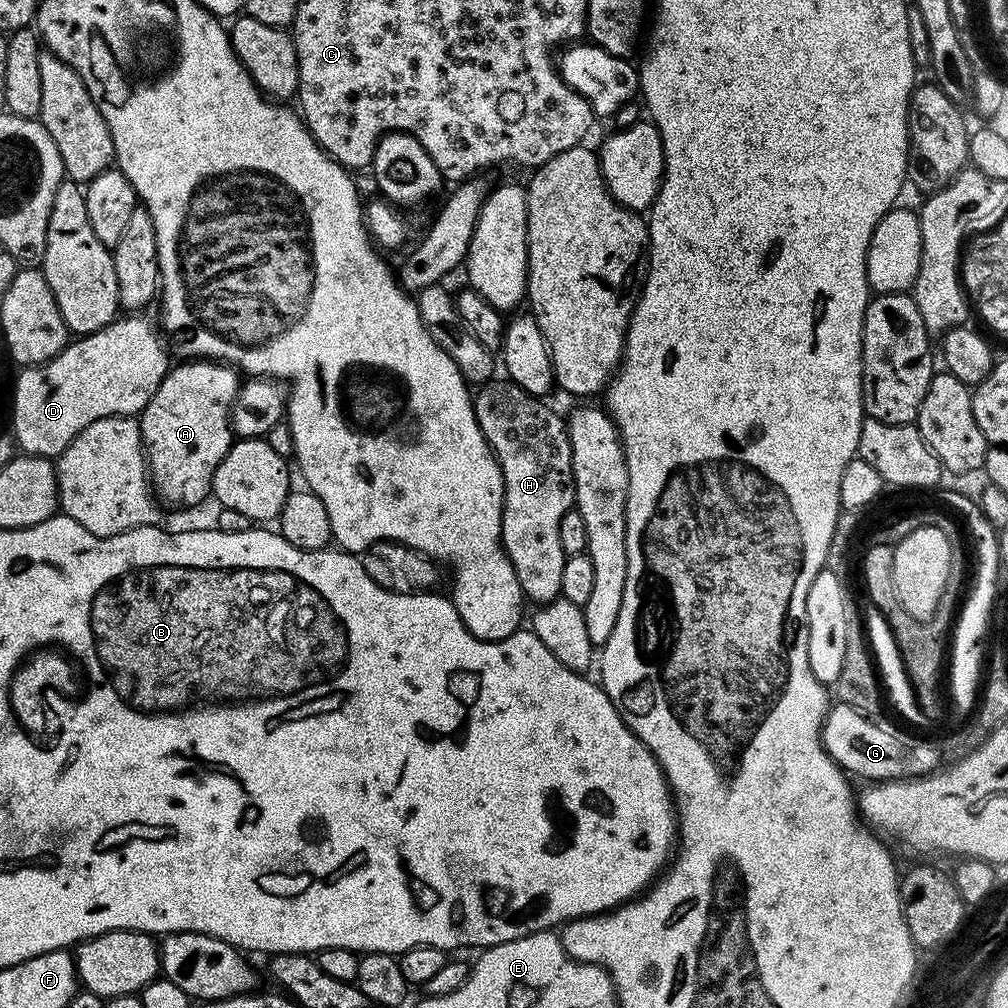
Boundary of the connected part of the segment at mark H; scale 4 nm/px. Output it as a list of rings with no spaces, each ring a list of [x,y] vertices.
[[[493,379],[475,393],[476,421],[495,456],[504,479],[504,513],[500,527],[500,543],[518,574],[520,589],[533,605],[543,606],[561,599],[562,566],[565,554],[558,529],[562,526],[562,514],[573,511],[576,502],[572,447],[563,419],[559,420],[537,397],[531,396],[517,384],[507,379]]]

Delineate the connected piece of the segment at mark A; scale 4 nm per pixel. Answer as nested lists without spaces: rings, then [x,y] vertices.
[[[192,358],[169,371],[154,398],[150,398],[144,411],[139,413],[150,480],[155,495],[163,503],[165,500],[168,504],[200,504],[209,499],[216,468],[234,443],[230,405],[241,383],[235,367],[215,360]]]

